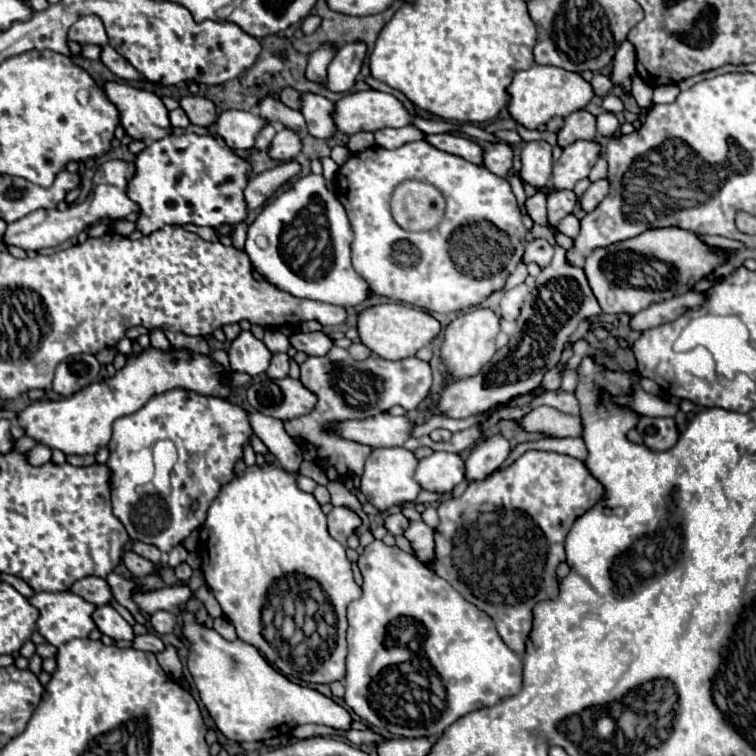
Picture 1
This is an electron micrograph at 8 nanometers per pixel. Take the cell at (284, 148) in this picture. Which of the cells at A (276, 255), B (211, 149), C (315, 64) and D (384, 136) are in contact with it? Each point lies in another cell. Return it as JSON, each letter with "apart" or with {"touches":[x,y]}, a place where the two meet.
{"A":"apart","B":"apart","C":"apart","D":"apart"}

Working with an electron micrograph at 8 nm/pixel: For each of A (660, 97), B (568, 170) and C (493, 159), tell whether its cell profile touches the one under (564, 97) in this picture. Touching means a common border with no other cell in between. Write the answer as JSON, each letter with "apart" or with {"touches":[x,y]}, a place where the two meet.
{"A":"apart","B":"apart","C":"apart"}

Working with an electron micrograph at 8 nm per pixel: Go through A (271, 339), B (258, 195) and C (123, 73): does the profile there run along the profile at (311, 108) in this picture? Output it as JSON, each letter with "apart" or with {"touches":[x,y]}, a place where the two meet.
{"A":"apart","B":"apart","C":"apart"}

